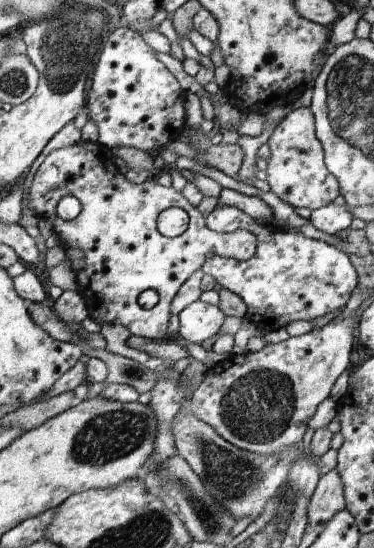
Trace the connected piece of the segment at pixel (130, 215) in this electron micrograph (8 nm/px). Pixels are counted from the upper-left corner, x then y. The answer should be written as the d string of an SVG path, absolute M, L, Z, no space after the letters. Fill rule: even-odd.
M80 141L73 146L53 150L34 175L27 197L22 198L22 207L28 207L37 218L53 220L53 232L65 249L81 252L81 261L75 267L77 276L77 292L81 294L89 310L88 324L95 329L102 325L118 325L127 328L132 335L142 336L150 341L161 341L167 334L167 324L171 318L169 306L173 296L179 292L181 284L195 272L202 268L207 252L217 256L249 260L259 247L259 239L252 232L239 229L232 233L217 233L212 231L206 220L201 216L202 211L193 206L181 192L172 186L164 187L161 183L147 178L141 184L132 184L125 175L119 172L114 162L111 148L103 144L93 144L91 141ZM66 196L74 196L81 202L81 212L77 218L70 221L61 220L55 213L58 202ZM169 207L181 207L190 216L188 227L183 234L176 237L163 236L157 230L157 219L163 210ZM145 290L155 290L159 295L157 304L147 310L137 303L139 294Z

